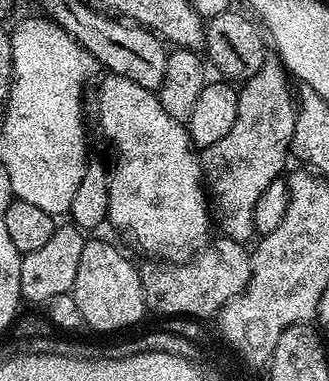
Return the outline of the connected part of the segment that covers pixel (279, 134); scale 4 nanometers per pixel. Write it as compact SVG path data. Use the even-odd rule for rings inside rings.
M267 61L255 75L245 80L238 92L236 125L232 125L224 141L216 141L216 145L205 148L200 155L204 187L212 204L217 230L219 227L225 238L243 245L249 244L256 235L254 214L260 193L287 170L286 155L288 159L291 154L296 99L286 79L288 72L281 62Z

